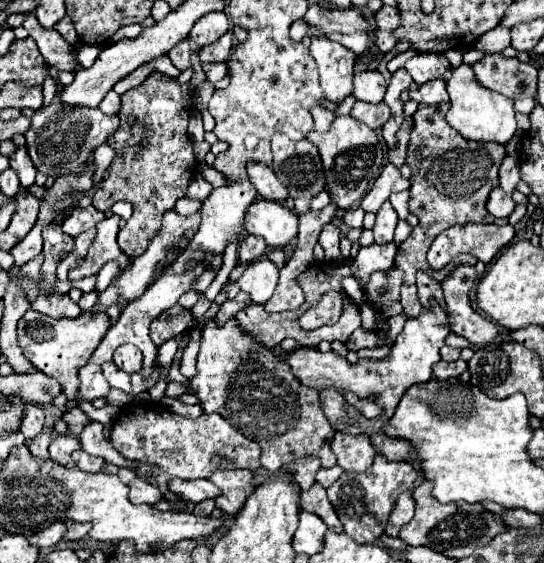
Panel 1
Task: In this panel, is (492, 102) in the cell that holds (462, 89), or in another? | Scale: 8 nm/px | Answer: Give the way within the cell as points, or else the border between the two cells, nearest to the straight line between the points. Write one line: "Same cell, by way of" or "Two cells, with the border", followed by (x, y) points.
Same cell, by way of (477, 101)

